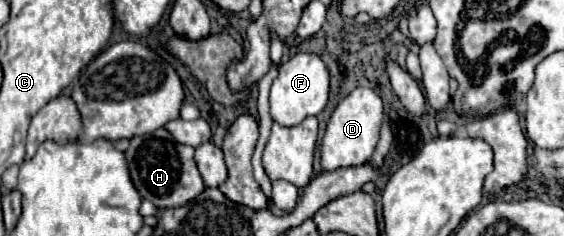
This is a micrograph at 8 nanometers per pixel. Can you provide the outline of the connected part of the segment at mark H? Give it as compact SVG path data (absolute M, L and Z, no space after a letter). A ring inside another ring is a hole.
M164 128L130 138L130 146L124 154L132 184L136 186L140 198L150 200L160 210L184 206L204 190L204 180L194 162L194 148L176 142Z

